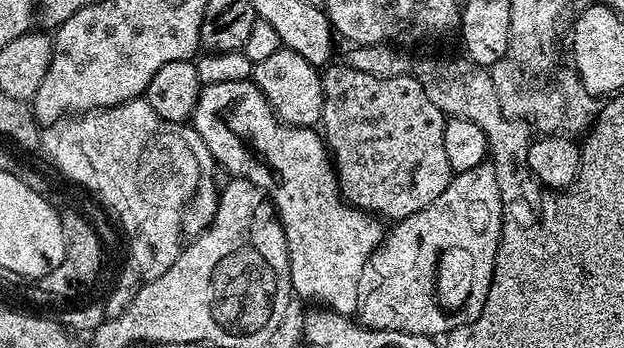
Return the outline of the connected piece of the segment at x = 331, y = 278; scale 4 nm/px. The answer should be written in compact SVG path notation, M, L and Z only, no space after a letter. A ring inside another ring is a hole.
M226 80L223 84L202 86L191 125L199 132L203 144L207 144L218 167L226 166L230 175L247 178L267 192L287 240L294 295L298 299L322 298L325 301L322 303L337 314L356 315L363 297L361 277L364 274L366 277L367 267L387 230L381 227L380 217L353 205L341 193L341 183L337 180L326 139L312 126L291 126L282 122L252 80Z

